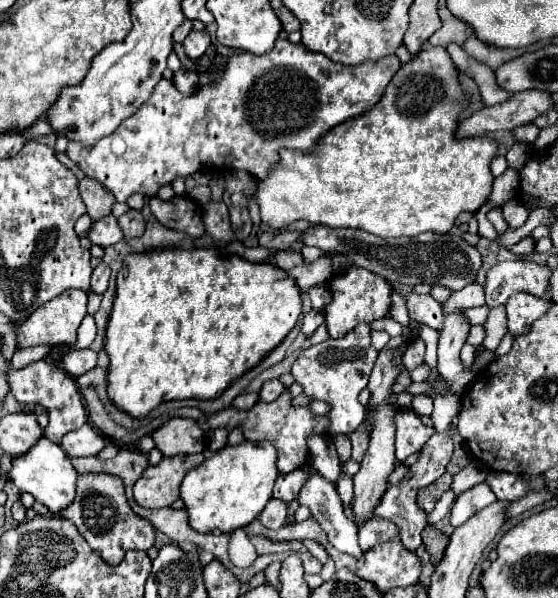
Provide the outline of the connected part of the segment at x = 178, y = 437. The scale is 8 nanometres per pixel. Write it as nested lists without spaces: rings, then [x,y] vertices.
[[[170,418],[158,430],[152,432],[152,440],[164,456],[206,450],[204,432],[192,418]]]

